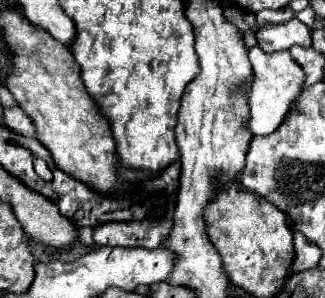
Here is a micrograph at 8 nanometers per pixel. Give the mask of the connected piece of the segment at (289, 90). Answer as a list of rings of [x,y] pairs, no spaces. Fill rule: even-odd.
[[[252,46],[248,50],[252,68],[254,68],[254,80],[252,80],[252,88],[248,92],[248,102],[250,102],[250,122],[248,128],[252,130],[252,134],[272,134],[286,118],[286,114],[290,112],[290,108],[294,106],[294,102],[298,100],[298,96],[302,94],[302,84],[306,80],[304,70],[300,68],[300,64],[290,56],[288,50],[282,52],[272,52],[266,54],[262,52],[258,46]]]

